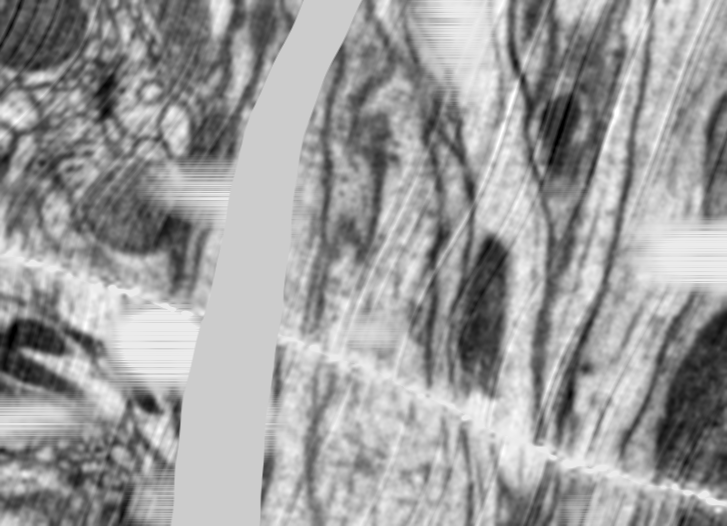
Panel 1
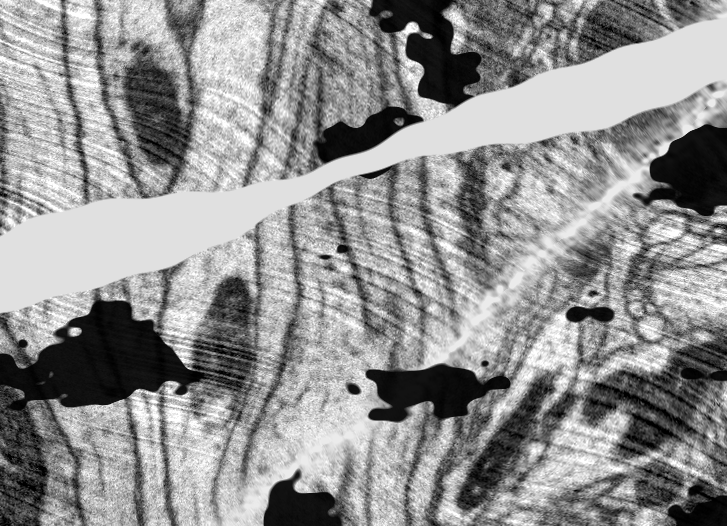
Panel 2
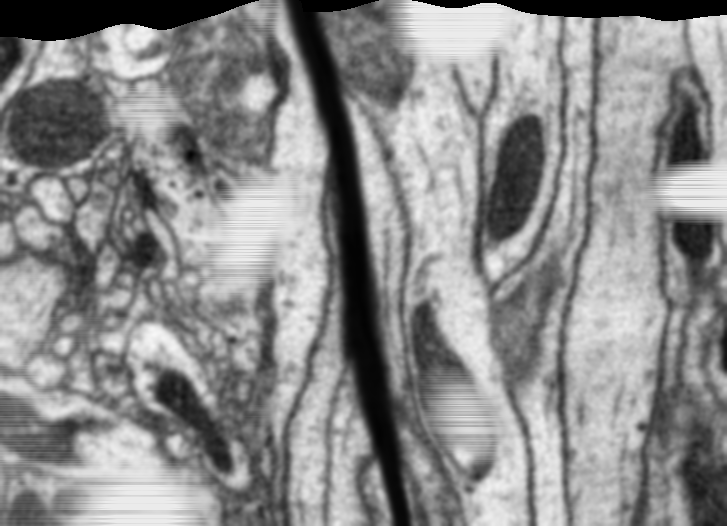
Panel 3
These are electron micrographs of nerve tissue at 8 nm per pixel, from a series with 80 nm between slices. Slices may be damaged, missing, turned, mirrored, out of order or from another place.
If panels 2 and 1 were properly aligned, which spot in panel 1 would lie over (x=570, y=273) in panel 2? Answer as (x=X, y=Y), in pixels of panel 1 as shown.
(x=61, y=182)

